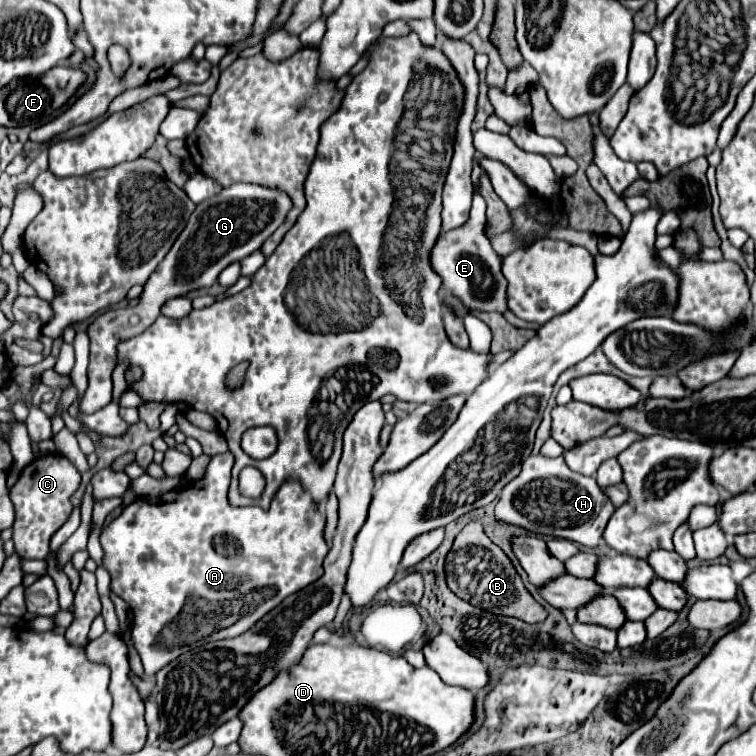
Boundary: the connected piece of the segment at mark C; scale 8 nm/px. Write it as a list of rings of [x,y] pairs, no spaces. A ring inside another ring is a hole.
[[[55,453],[35,459],[23,469],[19,481],[11,489],[11,501],[17,513],[17,519],[13,523],[13,541],[15,551],[23,559],[47,559],[51,537],[69,519],[73,511],[69,497],[77,491],[79,483],[81,473],[75,469],[75,465]]]

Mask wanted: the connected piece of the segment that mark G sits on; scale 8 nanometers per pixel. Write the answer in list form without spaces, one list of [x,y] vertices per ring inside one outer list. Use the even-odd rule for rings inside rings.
[[[235,183],[227,189],[221,189],[219,195],[209,197],[209,201],[199,203],[165,259],[157,265],[155,273],[143,285],[139,303],[135,307],[105,311],[87,327],[87,335],[91,341],[89,387],[79,403],[79,413],[89,415],[111,403],[111,373],[115,369],[119,341],[131,339],[153,325],[155,319],[161,315],[161,307],[165,301],[187,295],[195,289],[211,287],[217,281],[217,275],[227,265],[241,261],[243,257],[257,251],[263,241],[285,221],[289,209],[291,199],[283,191],[251,183]]]

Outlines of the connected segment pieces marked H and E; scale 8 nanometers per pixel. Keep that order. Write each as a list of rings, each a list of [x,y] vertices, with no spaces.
[[[531,455],[523,461],[521,473],[509,481],[497,503],[497,519],[519,525],[527,531],[569,539],[585,547],[597,547],[615,507],[599,489],[595,477],[585,477],[567,467],[563,457],[549,459]]]
[[[475,191],[473,195],[473,207],[469,221],[455,229],[447,231],[439,237],[431,251],[431,265],[435,273],[443,279],[443,287],[449,289],[469,311],[481,311],[481,313],[505,313],[507,307],[507,293],[505,293],[505,277],[501,273],[501,257],[493,251],[487,235],[485,235],[485,199]]]

